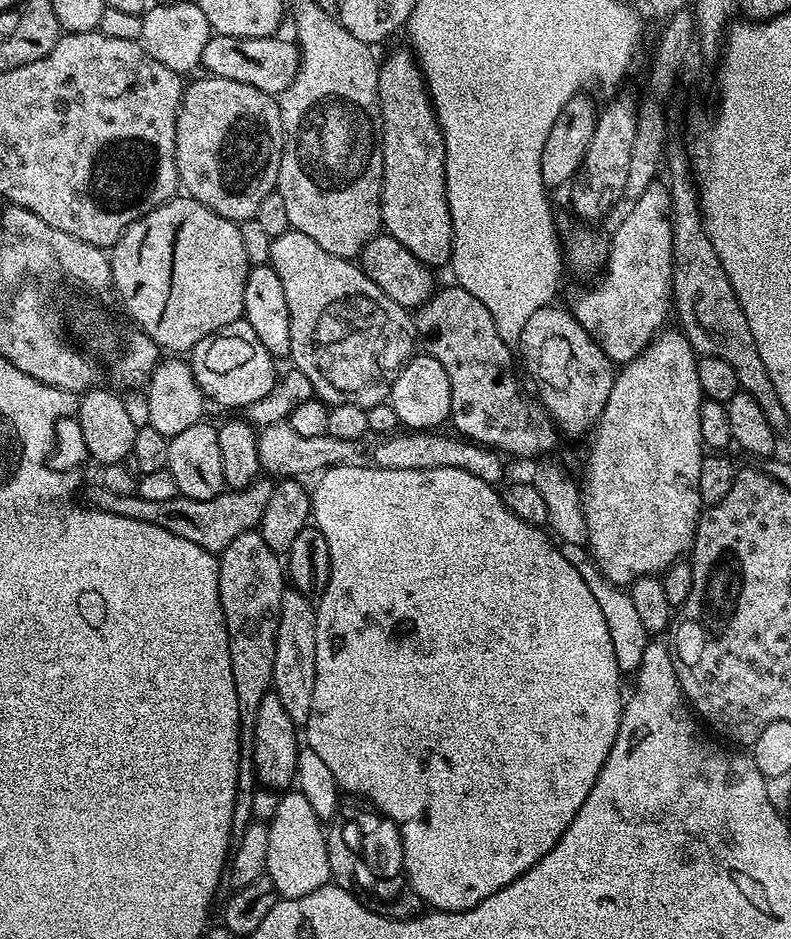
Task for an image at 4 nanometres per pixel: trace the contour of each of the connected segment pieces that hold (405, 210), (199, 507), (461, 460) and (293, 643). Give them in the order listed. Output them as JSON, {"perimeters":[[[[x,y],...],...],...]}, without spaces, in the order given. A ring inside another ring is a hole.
{"perimeters":[[[[411,51],[396,52],[388,61],[380,64],[378,98],[382,114],[382,158],[384,181],[380,191],[380,222],[387,235],[398,238],[414,258],[433,270],[447,265],[452,258],[452,219],[446,198],[446,170],[444,169],[444,135],[436,120],[436,109],[428,95],[428,86],[420,65]]],[[[258,478],[249,487],[226,490],[212,499],[190,499],[178,494],[174,498],[155,502],[131,493],[122,495],[100,484],[94,484],[86,490],[85,503],[99,512],[118,514],[119,517],[134,518],[136,521],[162,526],[186,541],[202,546],[210,553],[220,554],[244,531],[259,527],[273,487],[271,479]]],[[[404,430],[381,439],[377,443],[380,445],[372,452],[371,463],[382,470],[434,470],[435,468],[466,470],[474,474],[474,478],[482,478],[482,482],[493,486],[499,485],[505,479],[503,478],[505,461],[501,453],[462,438],[454,440],[448,436],[436,435],[440,434],[430,430]]],[[[288,586],[284,589],[276,638],[277,649],[274,650],[272,688],[281,699],[282,706],[286,708],[293,722],[297,726],[307,725],[314,702],[314,682],[316,681],[316,604],[309,597],[303,596],[297,588]]]]}

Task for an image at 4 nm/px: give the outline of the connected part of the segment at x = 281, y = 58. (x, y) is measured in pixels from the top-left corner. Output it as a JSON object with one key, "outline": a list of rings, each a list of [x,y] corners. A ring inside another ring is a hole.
{"outline":[[[211,35],[206,42],[206,50],[202,50],[200,59],[203,71],[209,76],[230,78],[230,82],[246,82],[246,86],[254,86],[254,90],[262,90],[267,96],[276,98],[284,92],[300,69],[300,49],[291,39],[280,40],[279,35],[262,38],[246,38],[245,36]]]}

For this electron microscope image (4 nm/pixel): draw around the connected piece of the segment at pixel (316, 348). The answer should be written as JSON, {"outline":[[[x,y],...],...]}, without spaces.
{"outline":[[[289,230],[271,243],[270,263],[282,281],[282,290],[286,290],[286,306],[290,310],[290,360],[310,378],[315,399],[329,406],[353,404],[365,410],[385,403],[391,397],[394,378],[398,378],[414,355],[414,320],[409,309],[398,306],[394,298],[386,298],[386,294],[370,282],[359,263],[322,250],[322,246],[318,246],[314,238],[306,238],[306,234]]]}

